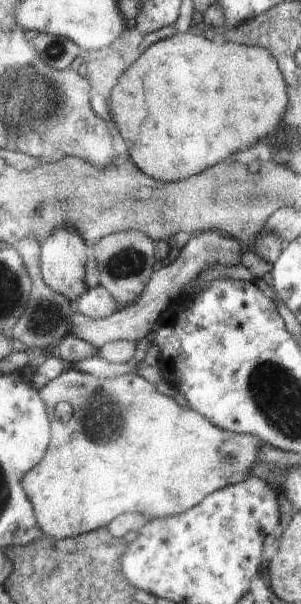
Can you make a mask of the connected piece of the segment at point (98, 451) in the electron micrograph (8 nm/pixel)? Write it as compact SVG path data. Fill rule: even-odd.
M70 368L59 378L49 381L41 390L42 397L46 397L45 404L50 405L50 417L54 417L54 445L50 445L50 453L46 453L46 461L41 461L42 465L38 464L38 469L32 468L32 471L26 473L22 478L22 485L29 496L29 500L33 502L33 509L36 510L36 517L41 525L41 530L44 535L53 538L74 537L74 535L80 535L80 533L86 533L86 531L92 531L92 529L98 529L98 527L106 527L114 517L132 512L142 514L148 520L184 513L200 504L209 493L216 492L216 489L222 489L222 487L250 479L253 476L253 469L257 468L258 460L260 460L261 449L263 445L266 445L266 443L258 440L258 437L237 434L220 429L214 424L210 425L211 421L201 413L192 411L192 408L188 406L178 405L170 396L160 395L152 382L138 373L129 373L113 378L97 378L75 368Z

